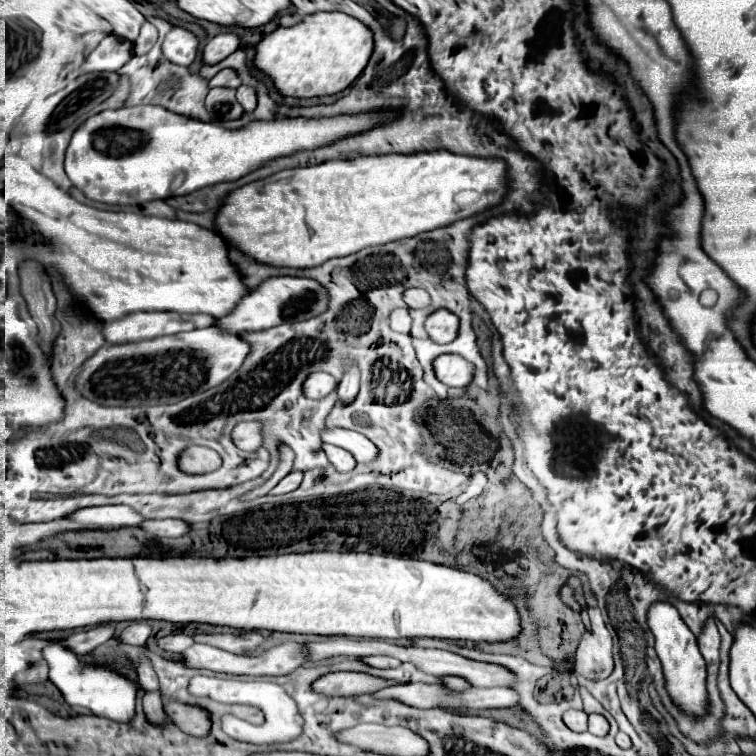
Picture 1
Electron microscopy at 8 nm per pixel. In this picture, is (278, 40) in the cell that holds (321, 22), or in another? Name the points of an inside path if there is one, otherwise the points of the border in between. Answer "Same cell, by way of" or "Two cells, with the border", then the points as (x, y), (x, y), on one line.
Same cell, by way of (296, 46)

